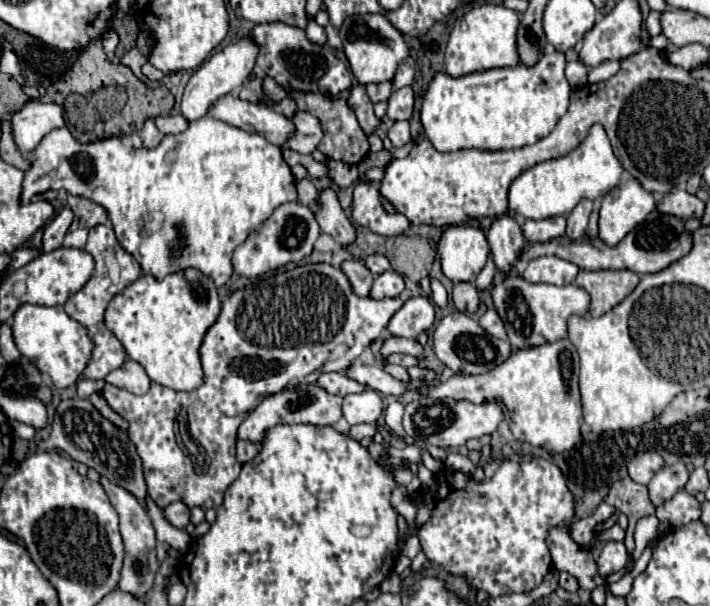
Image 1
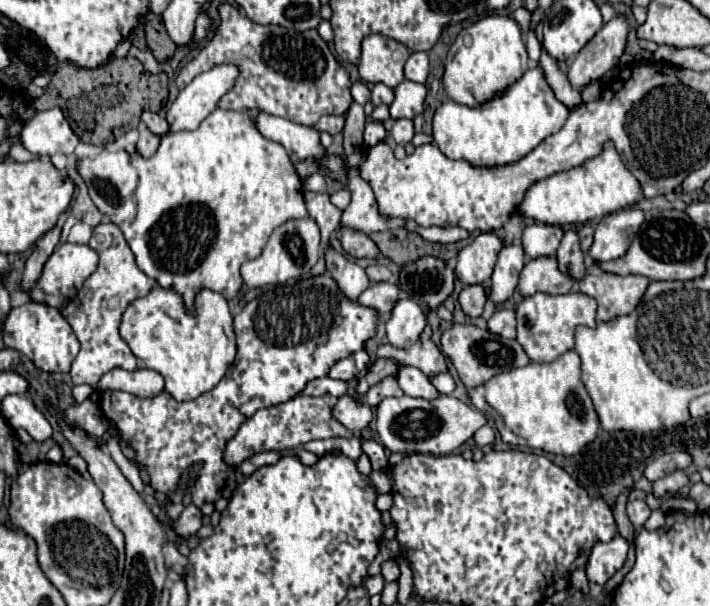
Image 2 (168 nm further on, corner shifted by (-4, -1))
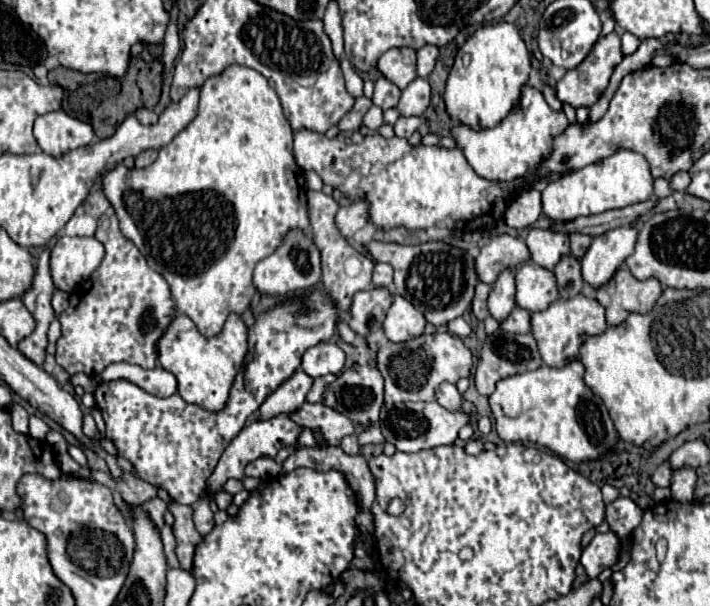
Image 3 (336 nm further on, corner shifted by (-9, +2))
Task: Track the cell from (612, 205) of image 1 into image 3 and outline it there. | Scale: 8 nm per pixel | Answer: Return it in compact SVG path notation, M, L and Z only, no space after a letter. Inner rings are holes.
M615 228L593 238L587 254L581 258L581 274L585 284L599 288L615 274L615 270L633 254L637 228Z

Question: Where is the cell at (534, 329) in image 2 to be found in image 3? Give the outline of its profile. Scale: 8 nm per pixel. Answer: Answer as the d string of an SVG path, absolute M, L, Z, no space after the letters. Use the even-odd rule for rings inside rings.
M577 294L569 300L555 300L549 304L547 310L533 312L531 316L531 334L537 340L539 354L547 366L563 366L567 360L577 358L579 346L583 342L583 336L587 334L603 334L607 328L605 322L605 308L589 296Z

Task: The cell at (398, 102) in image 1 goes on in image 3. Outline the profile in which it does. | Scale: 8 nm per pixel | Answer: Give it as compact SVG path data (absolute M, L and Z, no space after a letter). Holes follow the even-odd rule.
M415 78L401 94L397 110L401 116L421 116L431 102L431 86L427 78Z

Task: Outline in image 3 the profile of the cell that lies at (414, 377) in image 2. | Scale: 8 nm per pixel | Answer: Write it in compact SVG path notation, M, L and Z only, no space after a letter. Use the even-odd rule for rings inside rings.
M441 384L441 388L437 388L437 402L447 410L459 410L465 400L461 398L455 384Z

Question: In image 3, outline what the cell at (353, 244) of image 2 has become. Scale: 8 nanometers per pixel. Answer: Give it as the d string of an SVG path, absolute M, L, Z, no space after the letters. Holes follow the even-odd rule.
M371 240L365 244L367 252L375 262L387 262L395 270L395 286L399 296L407 298L433 326L443 326L449 320L461 316L471 304L473 290L479 282L473 258L467 256L465 250L453 246L453 262L451 262L451 244L447 242L425 242L417 246L401 246L391 242Z

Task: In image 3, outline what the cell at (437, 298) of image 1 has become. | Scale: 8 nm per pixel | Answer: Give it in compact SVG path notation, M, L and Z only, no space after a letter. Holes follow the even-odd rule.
M463 318L451 320L451 322L447 324L447 328L449 328L453 334L457 334L457 336L469 336L469 334L471 334L471 326L469 326Z

